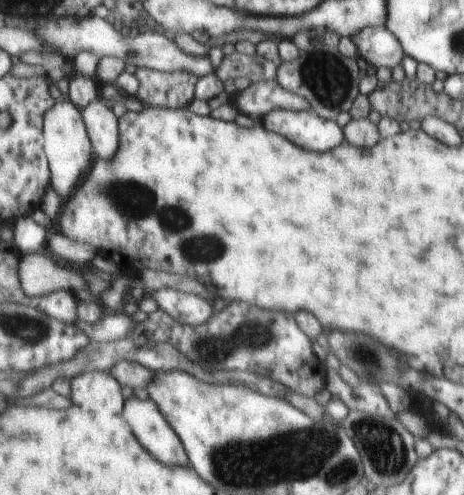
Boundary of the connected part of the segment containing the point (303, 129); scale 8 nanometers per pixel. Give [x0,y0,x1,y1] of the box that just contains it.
[260,109,345,152]

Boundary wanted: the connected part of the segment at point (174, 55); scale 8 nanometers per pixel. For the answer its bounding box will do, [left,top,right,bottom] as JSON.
[35,16,215,78]

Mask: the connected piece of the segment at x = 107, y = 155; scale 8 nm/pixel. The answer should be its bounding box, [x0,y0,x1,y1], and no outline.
[82,99,121,162]

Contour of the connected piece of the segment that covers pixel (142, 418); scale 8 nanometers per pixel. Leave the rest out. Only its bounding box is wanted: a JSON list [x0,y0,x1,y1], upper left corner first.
[122,394,192,466]

